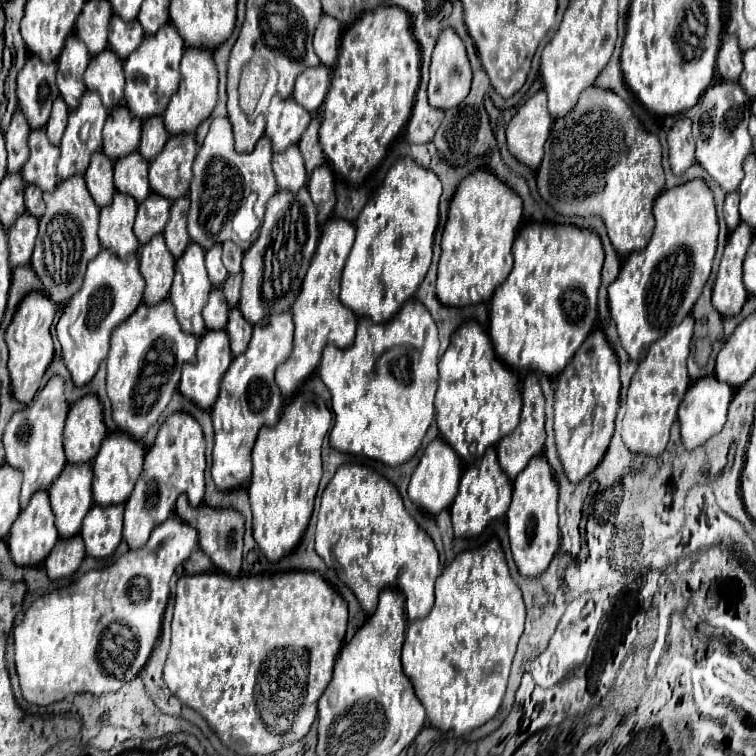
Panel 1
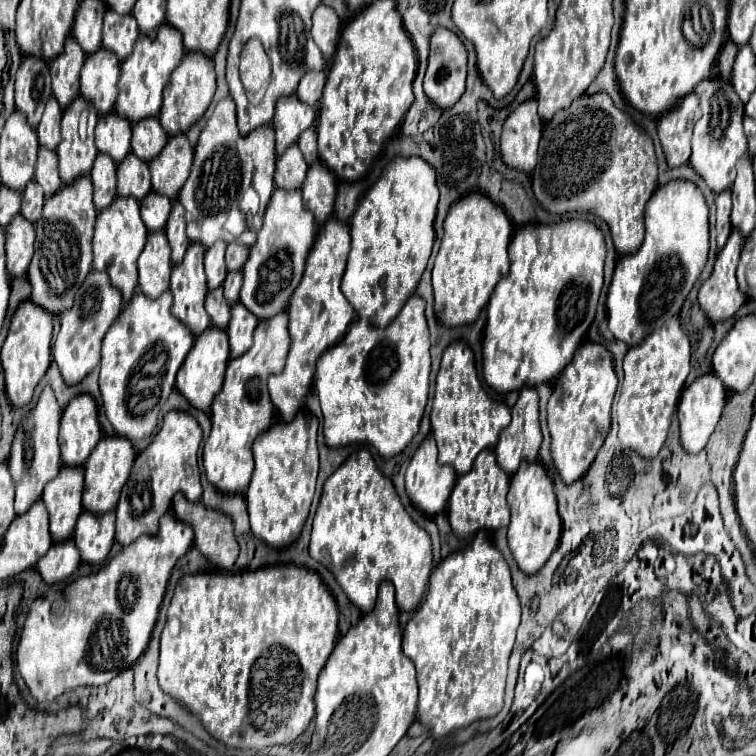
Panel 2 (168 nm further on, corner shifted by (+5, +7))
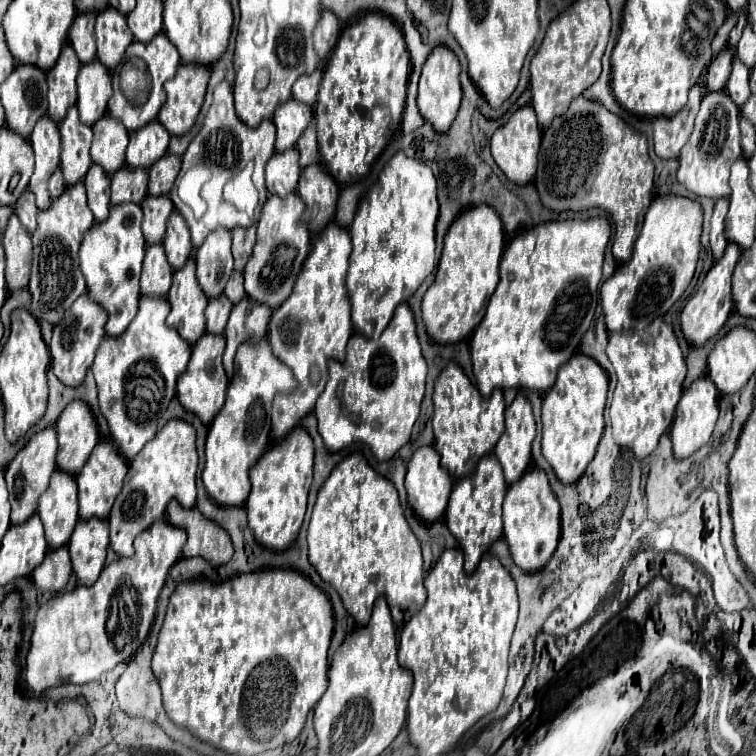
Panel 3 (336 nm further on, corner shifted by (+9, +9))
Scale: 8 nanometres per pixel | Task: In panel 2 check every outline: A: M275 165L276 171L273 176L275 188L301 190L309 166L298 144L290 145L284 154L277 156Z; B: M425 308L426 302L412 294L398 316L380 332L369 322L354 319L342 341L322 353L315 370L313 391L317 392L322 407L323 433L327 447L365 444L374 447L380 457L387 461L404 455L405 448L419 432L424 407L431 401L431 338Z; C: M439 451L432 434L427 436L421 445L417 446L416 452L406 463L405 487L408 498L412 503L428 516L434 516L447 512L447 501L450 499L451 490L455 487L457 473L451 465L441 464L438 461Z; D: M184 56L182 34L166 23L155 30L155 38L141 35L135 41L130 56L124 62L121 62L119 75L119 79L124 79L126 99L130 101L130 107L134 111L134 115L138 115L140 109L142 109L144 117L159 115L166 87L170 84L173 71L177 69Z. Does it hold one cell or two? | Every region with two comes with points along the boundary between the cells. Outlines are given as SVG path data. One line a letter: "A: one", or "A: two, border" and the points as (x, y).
A: one
B: one
C: one
D: one

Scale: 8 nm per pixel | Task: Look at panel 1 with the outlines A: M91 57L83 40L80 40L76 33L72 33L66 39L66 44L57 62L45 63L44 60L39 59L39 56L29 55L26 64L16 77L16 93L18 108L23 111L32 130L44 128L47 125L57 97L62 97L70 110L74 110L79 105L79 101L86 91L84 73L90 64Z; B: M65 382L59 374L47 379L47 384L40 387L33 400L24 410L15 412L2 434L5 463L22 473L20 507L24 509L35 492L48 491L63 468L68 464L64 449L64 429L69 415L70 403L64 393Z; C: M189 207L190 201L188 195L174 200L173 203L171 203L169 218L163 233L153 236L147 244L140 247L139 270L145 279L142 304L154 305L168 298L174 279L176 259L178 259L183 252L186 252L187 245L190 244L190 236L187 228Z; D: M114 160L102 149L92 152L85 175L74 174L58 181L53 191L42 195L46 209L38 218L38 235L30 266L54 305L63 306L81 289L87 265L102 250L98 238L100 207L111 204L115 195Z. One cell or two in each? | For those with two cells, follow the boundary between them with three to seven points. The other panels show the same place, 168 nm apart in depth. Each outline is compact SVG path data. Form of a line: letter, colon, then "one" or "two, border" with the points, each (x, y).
A: two, border (57, 62), (55, 85), (60, 96)
B: one
C: two, border (162, 234), (166, 247), (176, 258)
D: two, border (84, 175), (83, 178), (88, 192), (92, 199), (100, 206)

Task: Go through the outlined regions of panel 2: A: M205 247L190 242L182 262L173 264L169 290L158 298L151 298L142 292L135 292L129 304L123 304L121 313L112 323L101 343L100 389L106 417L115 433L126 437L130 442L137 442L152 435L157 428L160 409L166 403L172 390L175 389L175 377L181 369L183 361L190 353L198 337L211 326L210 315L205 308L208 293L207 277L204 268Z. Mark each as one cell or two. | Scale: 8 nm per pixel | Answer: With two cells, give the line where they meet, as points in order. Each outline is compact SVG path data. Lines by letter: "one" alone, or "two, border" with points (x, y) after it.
A: two, border (168, 290), (172, 295), (170, 305), (172, 313), (190, 331), (194, 338)

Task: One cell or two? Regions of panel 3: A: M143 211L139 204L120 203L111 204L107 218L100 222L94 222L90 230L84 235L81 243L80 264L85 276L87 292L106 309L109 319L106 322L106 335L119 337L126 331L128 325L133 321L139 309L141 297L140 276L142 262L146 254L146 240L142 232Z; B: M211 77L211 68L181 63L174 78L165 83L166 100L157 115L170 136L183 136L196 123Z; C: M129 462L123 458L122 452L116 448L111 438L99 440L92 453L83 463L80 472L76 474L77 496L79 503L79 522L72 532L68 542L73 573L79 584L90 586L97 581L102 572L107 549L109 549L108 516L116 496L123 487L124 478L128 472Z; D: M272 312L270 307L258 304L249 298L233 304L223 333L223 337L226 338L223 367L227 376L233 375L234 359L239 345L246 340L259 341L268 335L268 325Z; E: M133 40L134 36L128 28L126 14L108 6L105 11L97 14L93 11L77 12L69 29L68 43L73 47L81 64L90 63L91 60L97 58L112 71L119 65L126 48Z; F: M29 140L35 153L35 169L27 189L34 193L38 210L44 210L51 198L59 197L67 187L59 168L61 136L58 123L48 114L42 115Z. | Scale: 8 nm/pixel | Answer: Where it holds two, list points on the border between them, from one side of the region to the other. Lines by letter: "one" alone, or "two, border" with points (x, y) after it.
A: one
B: one
C: two, border (106, 519), (93, 517), (79, 520)
D: one
E: two, border (97, 14), (94, 23), (97, 57)
F: two, border (58, 168), (46, 180), (46, 188), (51, 197)

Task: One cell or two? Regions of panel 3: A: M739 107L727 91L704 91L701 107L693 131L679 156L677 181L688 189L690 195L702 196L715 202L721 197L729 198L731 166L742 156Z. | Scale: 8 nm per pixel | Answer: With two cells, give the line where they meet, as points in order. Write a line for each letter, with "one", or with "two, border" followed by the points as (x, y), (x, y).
A: one

